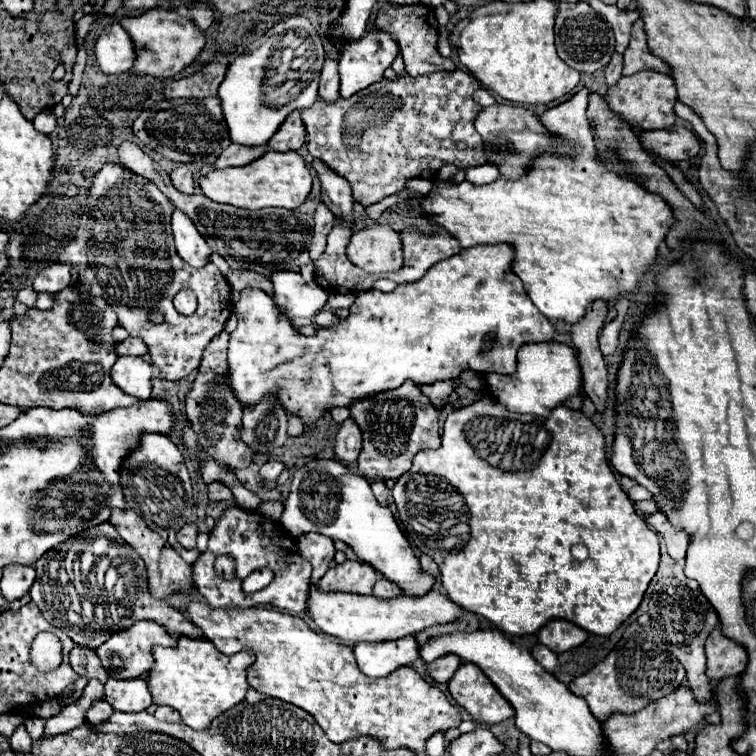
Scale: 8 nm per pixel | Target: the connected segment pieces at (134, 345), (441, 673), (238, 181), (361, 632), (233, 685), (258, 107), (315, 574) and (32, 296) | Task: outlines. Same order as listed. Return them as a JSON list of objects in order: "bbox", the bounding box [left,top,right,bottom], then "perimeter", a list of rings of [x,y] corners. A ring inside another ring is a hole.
[{"bbox":[116,337,148,357],"perimeter":[[[128,337],[124,343],[118,343],[116,345],[116,353],[118,355],[134,355],[134,357],[144,357],[148,353],[148,347],[142,339],[134,339],[134,337]]]},{"bbox":[426,655,460,683],"perimeter":[[[444,655],[432,663],[426,663],[426,671],[436,683],[448,683],[450,677],[456,673],[458,665],[460,665],[460,659],[456,655]]]},{"bbox":[200,151,312,211],"perimeter":[[[268,151],[260,159],[244,167],[212,169],[200,179],[200,189],[208,199],[216,203],[226,203],[238,209],[250,209],[250,211],[264,209],[264,207],[296,209],[306,201],[310,187],[312,187],[312,175],[304,159],[296,151],[286,151],[286,153]]]},{"bbox":[308,587,464,645],"perimeter":[[[310,587],[310,593],[308,593],[308,615],[318,625],[318,629],[322,633],[340,637],[352,645],[362,641],[374,643],[374,641],[402,639],[406,635],[424,631],[426,627],[454,621],[460,613],[464,613],[464,609],[456,607],[456,603],[452,603],[440,591],[430,591],[420,599],[402,595],[390,601],[376,599],[372,595],[366,597],[358,593],[326,593],[326,591],[320,591],[318,587]]]},{"bbox":[148,637,256,729],"perimeter":[[[180,637],[178,647],[154,647],[154,669],[148,679],[150,693],[156,705],[168,705],[182,715],[182,723],[192,729],[206,729],[210,723],[236,703],[240,703],[248,691],[246,669],[256,661],[256,655],[248,649],[228,657],[204,639]]]},{"bbox":[220,37,320,147],"perimeter":[[[270,37],[268,41],[260,43],[262,49],[256,49],[260,53],[242,53],[236,57],[236,61],[228,67],[226,77],[220,85],[220,99],[222,99],[222,111],[230,129],[230,137],[232,143],[238,145],[246,145],[246,147],[258,147],[258,145],[266,145],[268,139],[278,131],[278,127],[282,125],[282,121],[294,111],[294,109],[304,109],[308,105],[312,105],[318,97],[318,87],[320,80],[320,72],[314,72],[314,78],[308,86],[290,103],[286,103],[284,107],[268,107],[264,103],[264,93],[262,93],[262,85],[264,85],[264,67],[268,67],[268,55],[272,55],[272,47],[274,47],[274,37]]]},{"bbox":[298,533,334,585],"perimeter":[[[308,533],[298,539],[298,549],[300,555],[310,559],[314,571],[312,571],[312,585],[318,585],[322,575],[328,571],[328,563],[334,559],[334,543],[332,539],[318,535],[318,533]]]},{"bbox":[16,287,36,307],"perimeter":[[[24,287],[22,291],[18,291],[18,295],[16,295],[16,299],[20,301],[20,303],[24,303],[26,307],[34,307],[36,305],[36,291],[34,289],[30,289],[30,287]]]}]

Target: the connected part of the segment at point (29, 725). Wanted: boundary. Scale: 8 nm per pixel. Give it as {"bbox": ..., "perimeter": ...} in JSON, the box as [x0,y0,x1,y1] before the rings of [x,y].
{"bbox":[24,717,44,739],"perimeter":[[[28,717],[24,725],[26,725],[26,729],[28,729],[28,733],[30,733],[32,739],[40,739],[40,733],[42,733],[42,729],[44,729],[44,719]]]}

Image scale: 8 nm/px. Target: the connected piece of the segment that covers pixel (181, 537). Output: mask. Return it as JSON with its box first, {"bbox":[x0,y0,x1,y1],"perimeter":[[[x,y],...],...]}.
{"bbox":[176,525,198,549],"perimeter":[[[184,525],[184,527],[178,531],[176,539],[178,539],[178,543],[184,545],[186,549],[192,549],[192,547],[196,547],[196,535],[198,535],[196,525]]]}

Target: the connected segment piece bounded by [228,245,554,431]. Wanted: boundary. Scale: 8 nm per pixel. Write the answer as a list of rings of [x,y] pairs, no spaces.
[[[478,245],[478,247],[470,247],[464,249],[462,253],[454,255],[452,259],[440,261],[436,263],[436,267],[430,267],[426,271],[426,275],[416,281],[416,283],[406,283],[406,285],[398,285],[394,291],[390,293],[382,293],[378,289],[368,289],[360,295],[356,295],[356,301],[350,309],[348,319],[332,325],[332,327],[320,327],[316,331],[314,337],[304,337],[298,335],[292,325],[288,323],[288,317],[278,309],[278,305],[274,305],[272,297],[266,295],[260,289],[242,289],[240,291],[240,301],[236,303],[236,317],[238,317],[238,325],[236,329],[230,333],[230,345],[228,345],[228,385],[232,387],[232,393],[236,395],[236,399],[240,401],[242,409],[248,407],[256,407],[256,403],[260,403],[266,395],[274,395],[278,399],[278,403],[286,409],[288,415],[298,415],[304,423],[304,431],[312,429],[316,425],[316,421],[334,407],[350,407],[354,401],[366,399],[366,397],[374,397],[382,391],[392,391],[396,387],[400,387],[404,381],[412,381],[414,385],[432,385],[436,381],[448,381],[448,379],[456,379],[460,377],[462,371],[476,371],[480,375],[488,375],[488,373],[506,373],[510,375],[516,369],[516,353],[522,347],[522,343],[528,341],[552,341],[554,335],[554,325],[544,319],[544,315],[540,315],[540,311],[536,311],[536,305],[530,301],[530,297],[526,295],[522,281],[512,275],[510,263],[512,263],[512,247],[510,245]]]

